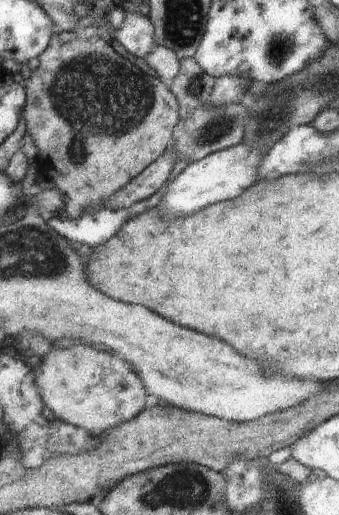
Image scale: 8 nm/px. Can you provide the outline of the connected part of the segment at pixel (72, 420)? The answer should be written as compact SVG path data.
M74 344L68 348L54 346L41 360L35 372L36 388L40 390L46 408L62 422L94 430L92 434L98 435L118 422L135 419L144 409L148 396L144 382L127 362L104 348L87 344Z

